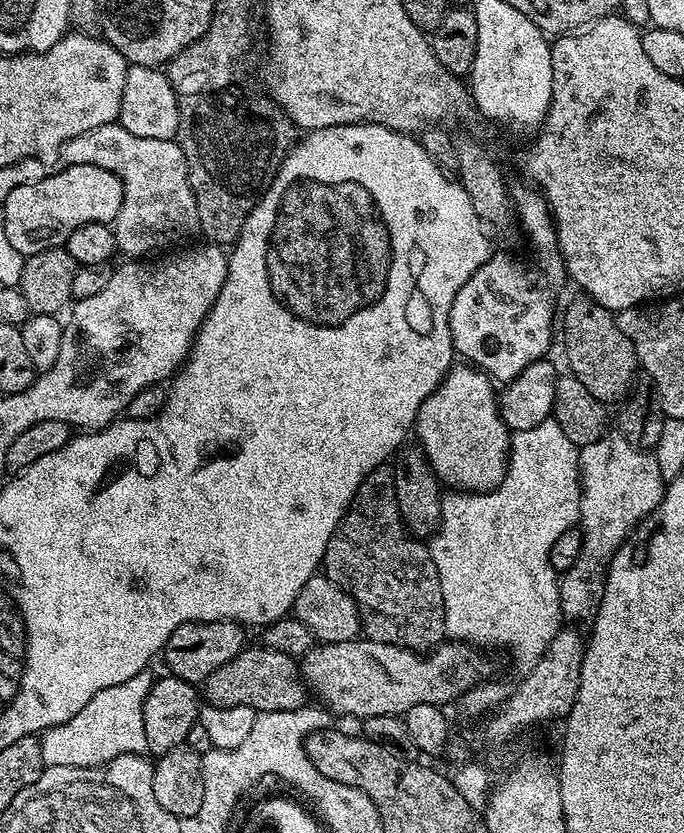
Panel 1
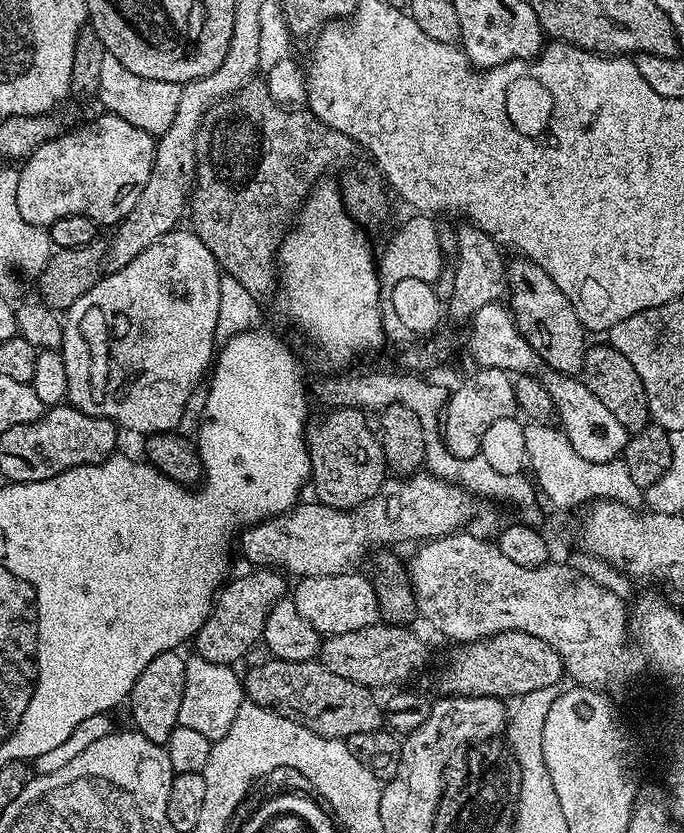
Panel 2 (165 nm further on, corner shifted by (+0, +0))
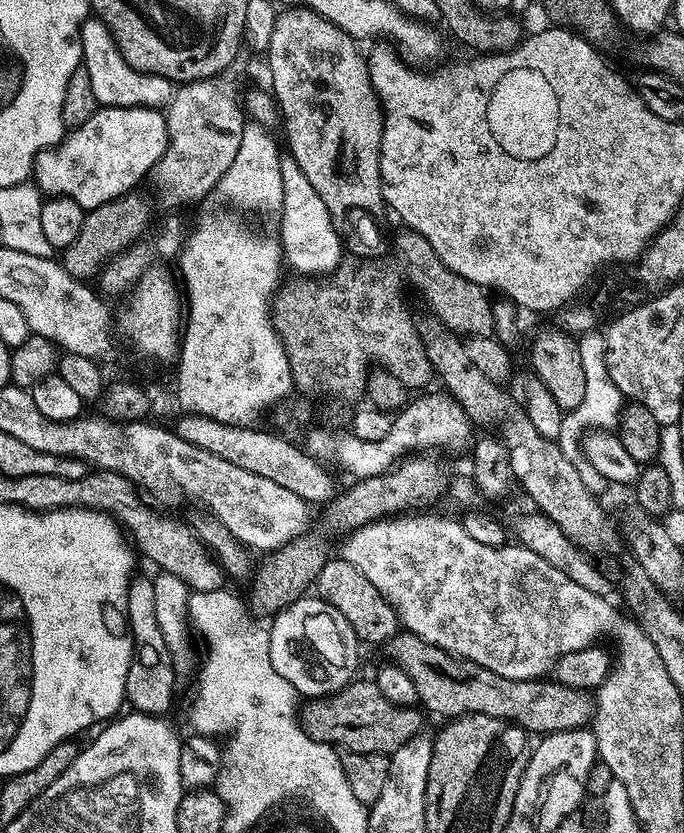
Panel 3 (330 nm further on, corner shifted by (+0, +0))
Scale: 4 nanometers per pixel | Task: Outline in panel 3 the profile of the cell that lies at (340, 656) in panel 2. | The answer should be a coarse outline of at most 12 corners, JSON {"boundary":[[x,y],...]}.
{"boundary":[[407,630],[387,659],[425,713],[482,714],[529,734],[582,728],[587,691],[502,678]]}

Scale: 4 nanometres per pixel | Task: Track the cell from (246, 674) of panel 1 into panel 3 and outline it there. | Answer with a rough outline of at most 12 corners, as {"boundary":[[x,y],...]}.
{"boundary":[[371,679],[309,699],[304,733],[391,754],[421,733],[419,707],[394,706]]}

